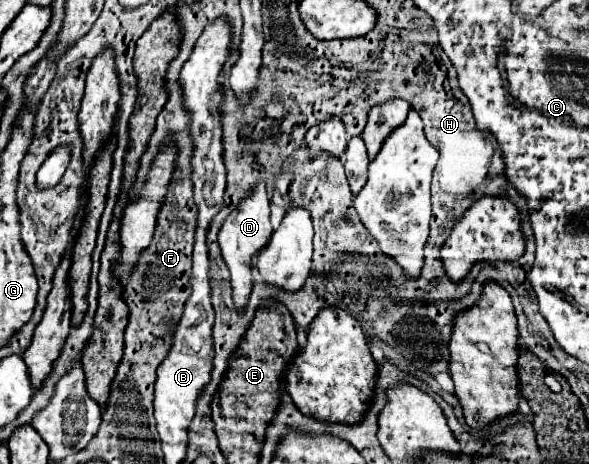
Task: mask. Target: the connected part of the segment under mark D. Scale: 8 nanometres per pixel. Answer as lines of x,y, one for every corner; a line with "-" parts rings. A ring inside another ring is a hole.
258,183
254,193
246,199
242,199
242,203
238,205
238,209
234,209
226,223
222,225
220,233
218,233
218,243
222,249
222,257
230,269
230,283
232,283
232,301
238,313
244,313
246,305
248,305
248,297
252,293
254,287
254,279
252,279
252,259
258,255
258,251
262,247
268,245
268,239
272,235
272,225
270,225
270,203
268,203
268,195
266,195
266,187
264,183

